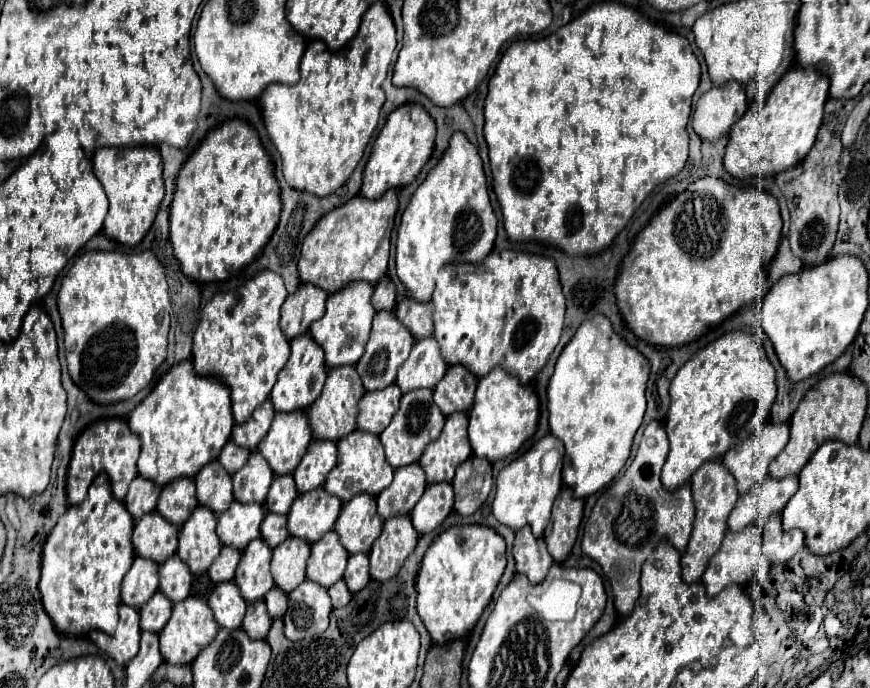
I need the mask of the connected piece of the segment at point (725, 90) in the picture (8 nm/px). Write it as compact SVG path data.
M728 82L720 88L712 88L704 96L700 96L694 116L692 128L694 132L708 142L718 140L728 134L734 120L744 116L746 112L746 94L738 82Z

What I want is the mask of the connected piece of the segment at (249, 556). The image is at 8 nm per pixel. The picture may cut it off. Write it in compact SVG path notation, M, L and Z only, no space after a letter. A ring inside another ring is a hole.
M262 538L252 540L252 544L248 544L248 548L242 552L234 582L246 602L262 600L274 586L274 580L270 576L270 556L272 550Z

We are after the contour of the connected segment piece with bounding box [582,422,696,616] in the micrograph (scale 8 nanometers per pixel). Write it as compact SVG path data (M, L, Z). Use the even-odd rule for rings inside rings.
M650 422L642 442L626 474L616 480L596 502L584 526L582 552L598 562L614 590L614 606L622 616L634 610L640 596L640 568L652 550L666 540L678 552L684 552L694 524L694 500L690 486L666 492L660 482L660 472L668 454L666 430L660 422Z

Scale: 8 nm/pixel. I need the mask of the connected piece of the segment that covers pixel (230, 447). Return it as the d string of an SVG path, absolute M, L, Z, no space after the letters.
M228 440L228 444L224 446L224 450L220 452L218 462L226 468L226 472L234 474L234 472L238 472L246 464L248 456L250 456L250 450L248 448L240 448L232 440Z

